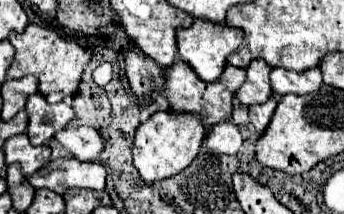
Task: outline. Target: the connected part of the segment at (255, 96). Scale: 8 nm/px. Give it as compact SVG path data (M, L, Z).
M252 60L246 72L248 72L246 82L242 90L236 92L236 98L240 100L242 106L264 104L268 98L274 96L272 86L270 86L270 66L266 66L266 62Z

